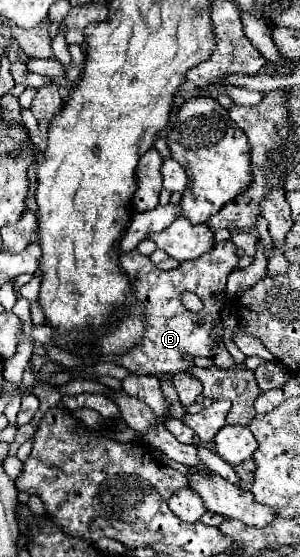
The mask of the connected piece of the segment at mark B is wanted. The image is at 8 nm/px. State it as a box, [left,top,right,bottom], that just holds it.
[104,238,238,374]

